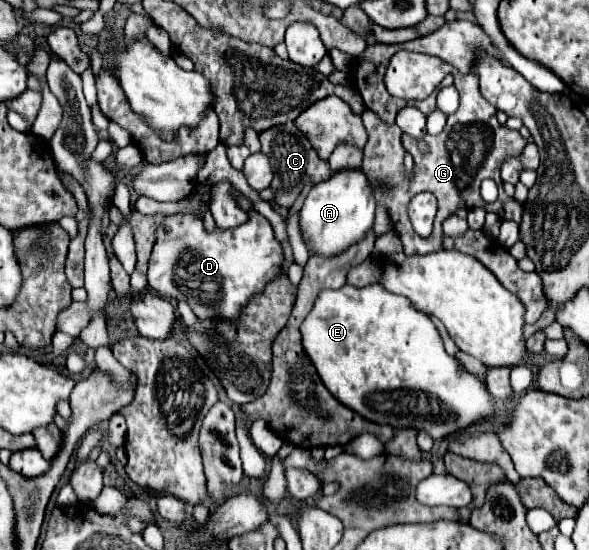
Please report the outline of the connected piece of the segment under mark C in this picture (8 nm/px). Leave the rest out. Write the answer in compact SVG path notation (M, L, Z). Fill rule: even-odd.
M284 124L284 126L268 128L266 132L260 134L260 142L262 142L262 152L270 158L270 164L276 172L274 180L272 180L272 188L276 190L276 196L274 196L272 204L276 208L288 210L296 202L296 198L298 198L298 194L300 194L300 190L304 188L306 182L312 180L314 184L318 184L318 182L326 180L328 176L332 176L330 164L316 156L316 150L312 148L310 140L298 128L294 132L294 126Z

